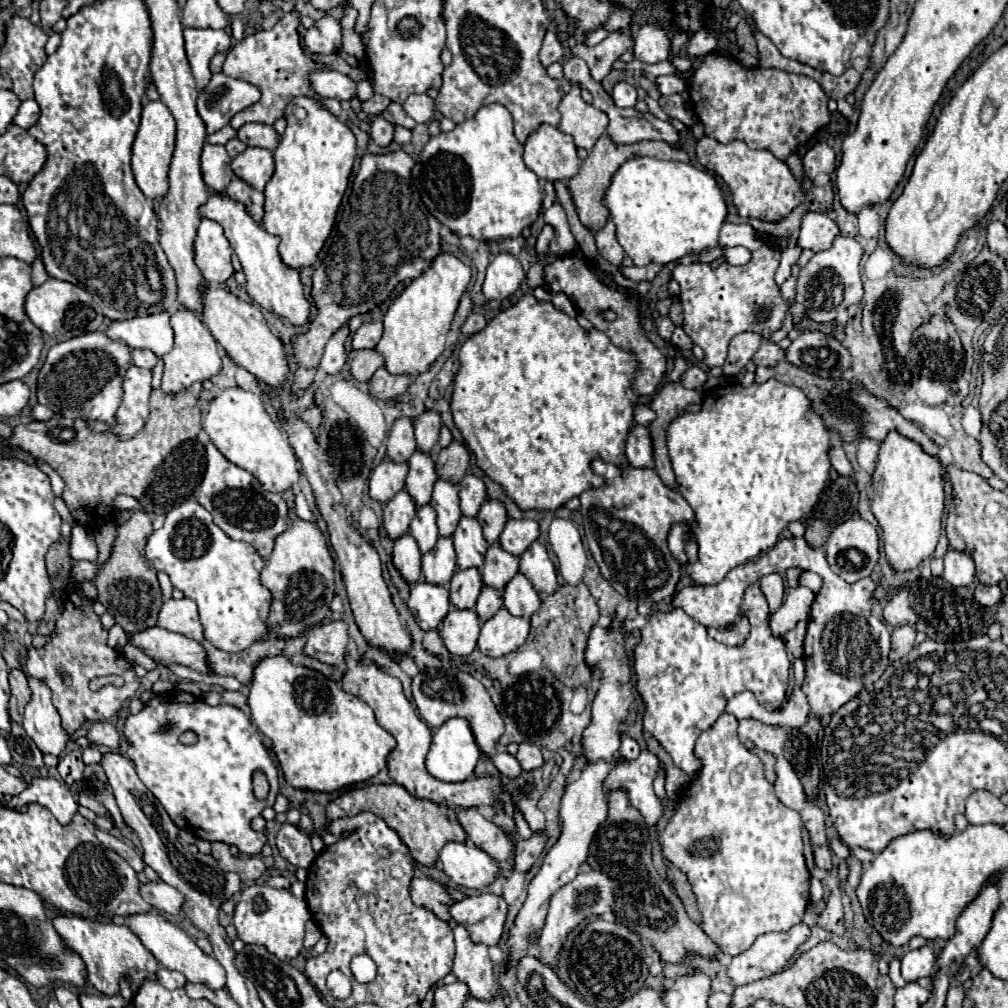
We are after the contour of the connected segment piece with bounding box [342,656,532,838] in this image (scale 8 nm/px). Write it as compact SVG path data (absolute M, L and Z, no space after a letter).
M346 656L346 674L342 678L342 688L354 696L358 696L360 700L364 700L376 714L378 724L390 732L396 738L396 750L390 752L388 756L388 774L390 778L404 786L412 796L420 798L420 800L430 800L434 804L446 804L446 806L456 806L456 808L478 808L478 806L498 806L502 808L514 822L516 822L516 830L520 838L530 838L532 830L528 828L522 812L518 810L518 802L514 798L514 794L510 794L508 788L504 788L504 784L500 782L500 778L496 776L472 776L470 780L464 782L442 782L438 778L434 778L428 770L426 770L426 754L432 742L432 734L430 728L426 726L426 722L416 714L416 710L412 708L412 704L408 702L408 698L402 692L402 684L398 678L388 676L386 672L382 672L378 666L374 664L366 664L366 662L354 662L350 656Z

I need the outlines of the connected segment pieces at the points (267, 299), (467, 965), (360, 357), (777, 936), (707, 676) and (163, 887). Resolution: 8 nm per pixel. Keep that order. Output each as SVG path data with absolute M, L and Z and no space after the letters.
M210 192L208 202L200 208L204 218L210 218L218 224L222 224L226 238L230 240L236 256L240 258L242 270L246 274L246 292L248 296L274 316L280 316L288 320L294 326L304 326L310 320L310 300L304 294L304 286L300 282L300 272L294 268L286 268L278 256L278 236L268 234L260 224L256 224L246 210L232 202L224 194Z
M462 926L454 928L454 940L456 940L456 958L452 972L460 982L468 984L470 994L474 998L490 1002L494 998L498 982L494 978L494 966L488 956L488 948L484 944L474 944L468 938L466 928Z
M352 350L348 354L348 366L358 382L368 382L372 374L384 364L384 356L372 350Z
M804 922L796 924L794 928L790 928L786 932L770 932L770 934L758 936L756 942L752 944L752 948L748 948L746 952L732 958L732 964L728 968L728 976L730 976L732 984L742 986L742 984L750 984L760 978L768 978L768 976L780 972L788 964L792 954L798 950L798 946L802 946L808 940L808 936L810 936L810 928Z
M758 582L750 584L744 592L740 614L744 614L750 620L750 636L738 644L738 646L726 646L718 640L714 640L706 628L698 622L694 622L682 608L674 608L670 612L652 612L646 618L646 626L640 630L640 640L634 648L634 672L636 672L636 690L640 692L640 698L646 706L644 710L644 732L650 734L660 742L660 746L670 754L676 768L684 770L686 774L694 774L702 760L694 754L696 738L714 726L714 722L724 714L726 702L734 698L740 692L750 690L758 704L766 710L774 712L782 706L786 700L788 680L790 680L790 660L784 648L784 640L772 634L770 628L770 608L768 602L758 586Z
M162 880L142 884L140 894L152 908L156 908L158 912L164 912L168 916L178 916L182 910L182 904L184 904L184 896Z

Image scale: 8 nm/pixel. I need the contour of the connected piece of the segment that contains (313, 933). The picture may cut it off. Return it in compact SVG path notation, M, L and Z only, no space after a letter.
M308 920L308 924L306 924L304 948L306 948L306 950L312 950L314 944L316 944L320 938L322 938L322 930L320 930L320 926L316 924L316 920Z

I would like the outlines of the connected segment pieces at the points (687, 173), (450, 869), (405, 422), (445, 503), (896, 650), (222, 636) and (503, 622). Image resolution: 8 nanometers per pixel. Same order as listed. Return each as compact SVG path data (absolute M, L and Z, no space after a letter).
M630 158L624 162L612 178L610 188L606 190L604 204L610 210L610 216L616 224L616 238L624 248L626 256L632 258L636 266L646 266L650 262L668 264L686 254L702 254L718 244L718 234L728 216L728 206L722 194L720 184L706 170L698 170L692 164L684 162L666 162L658 158Z
M448 842L440 852L440 864L452 882L480 892L500 876L496 860L472 844Z
M398 418L388 434L388 456L394 462L408 462L416 450L412 418Z
M438 480L434 484L434 494L432 494L430 504L438 512L440 536L452 536L454 528L458 526L458 520L462 516L460 500L458 500L458 486L448 480Z
M898 626L892 632L892 650L890 650L890 662L900 660L914 648L916 630L912 626Z
M196 498L184 500L166 514L164 526L148 538L146 558L158 572L170 576L174 588L198 604L204 636L220 650L240 652L266 634L272 596L260 584L262 556L250 544L228 538Z
M500 608L490 620L482 624L478 648L486 656L506 656L516 652L528 638L530 618L512 616L506 608Z

